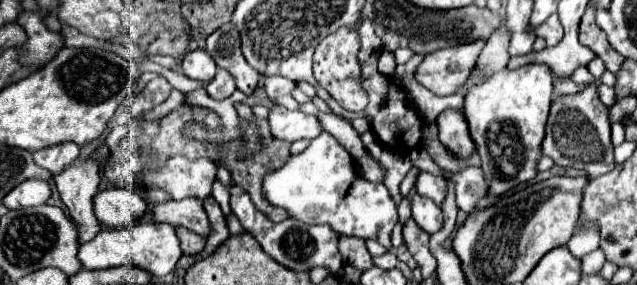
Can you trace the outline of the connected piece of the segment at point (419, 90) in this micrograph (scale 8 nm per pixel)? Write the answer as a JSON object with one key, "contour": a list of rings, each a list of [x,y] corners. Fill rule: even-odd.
{"contour":[[[415,79],[410,81],[404,89],[407,92],[408,99],[412,98],[412,104],[418,115],[425,122],[435,122],[437,116],[445,109],[462,109],[464,105],[464,96],[456,93],[449,96],[439,97],[425,89]]]}

